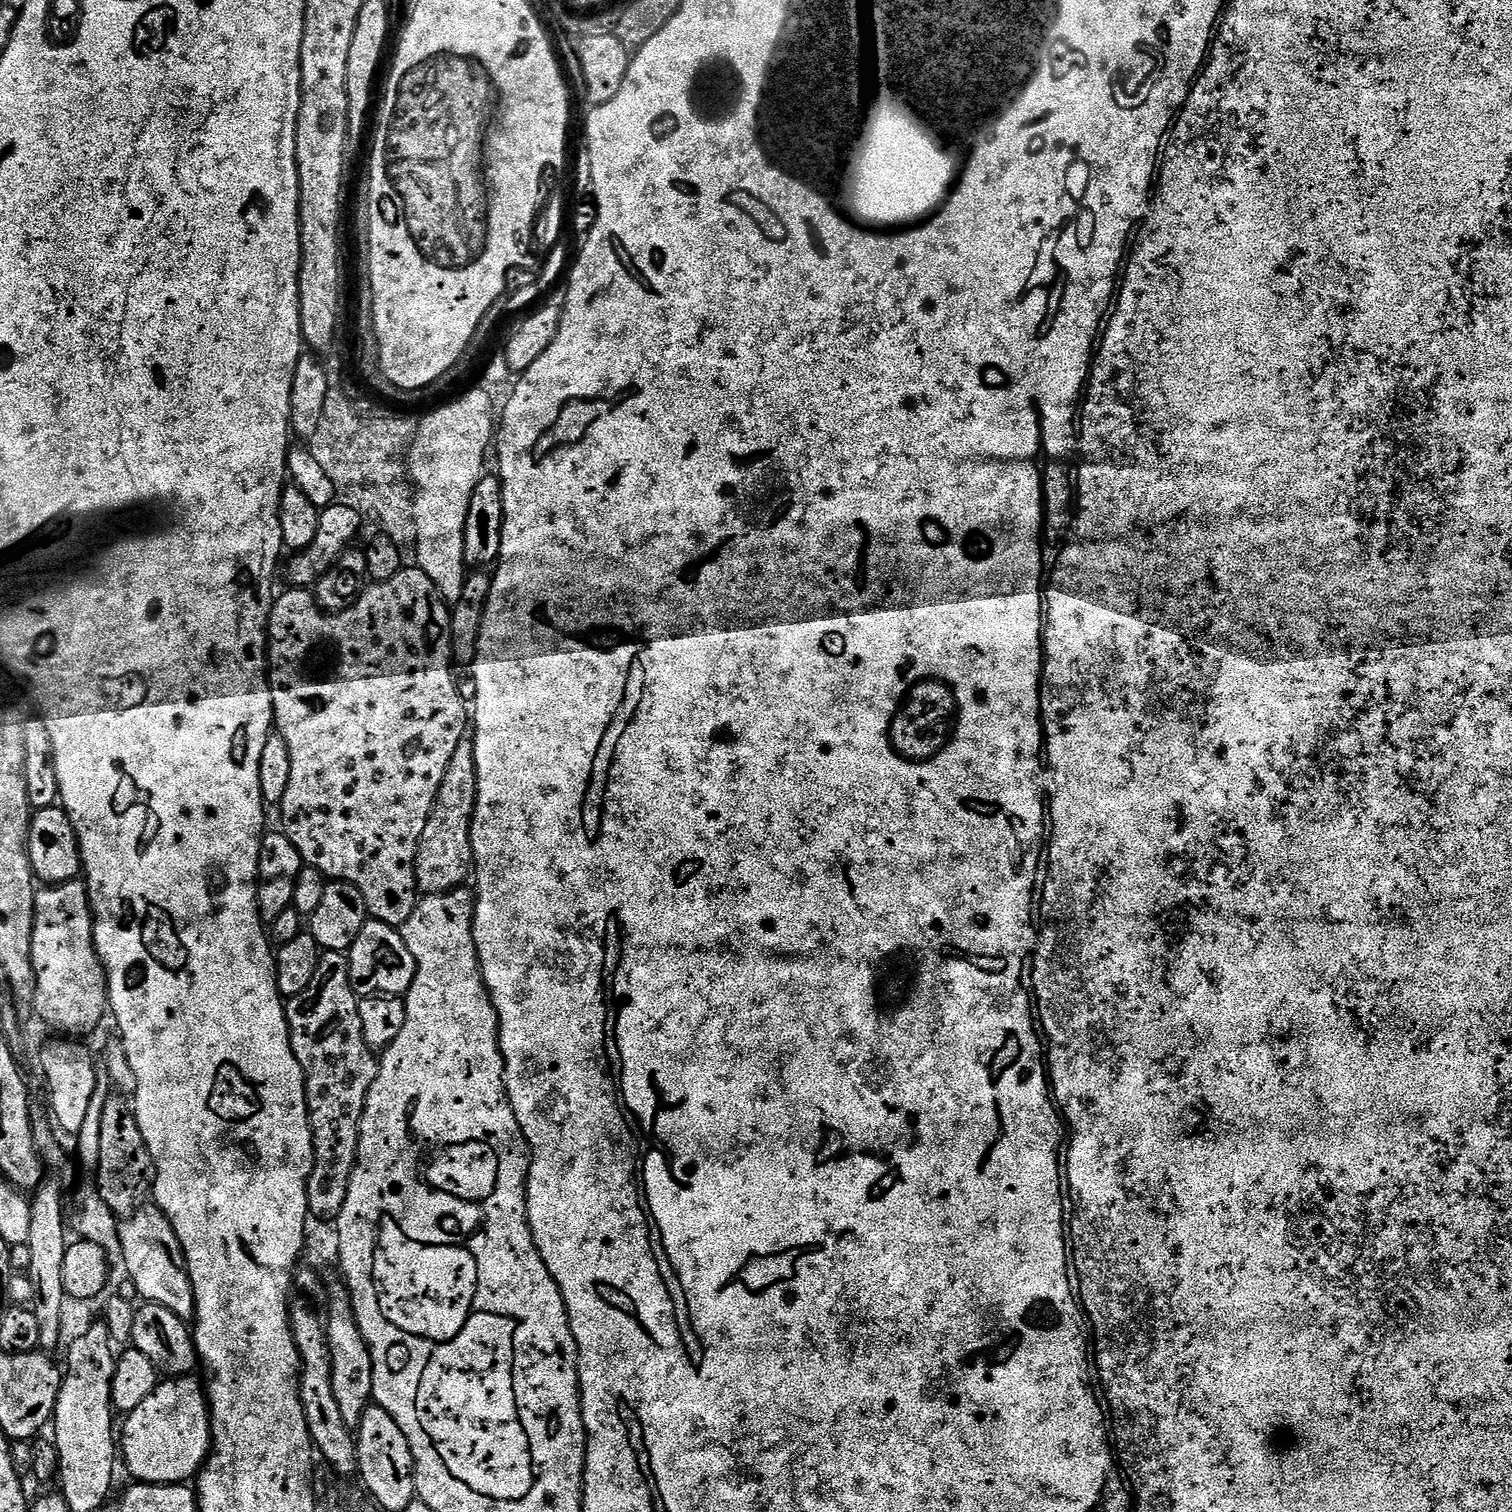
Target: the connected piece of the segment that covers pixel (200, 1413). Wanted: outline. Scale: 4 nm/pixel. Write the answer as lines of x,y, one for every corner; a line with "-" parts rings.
191,1375
168,1378
159,1384
138,1406
138,1410
127,1413
122,1432
122,1464
128,1467
131,1479
146,1484
182,1484
192,1479
204,1466
212,1451
212,1417
208,1407
208,1393
203,1383
192,1380

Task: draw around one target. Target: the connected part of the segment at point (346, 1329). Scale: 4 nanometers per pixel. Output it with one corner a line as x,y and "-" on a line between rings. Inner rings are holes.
343,1283
329,1287
326,1292
328,1309
328,1345
332,1355
332,1377
334,1378
334,1398
338,1398
338,1407
342,1410
342,1419
350,1429
357,1429
362,1416
370,1406
372,1387
374,1386
374,1362
368,1349
366,1338
356,1321
356,1312
352,1308
352,1297
348,1295

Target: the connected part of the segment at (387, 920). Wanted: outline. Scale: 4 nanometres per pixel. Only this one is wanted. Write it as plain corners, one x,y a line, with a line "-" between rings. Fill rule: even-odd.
405,566
401,568
398,574
394,574
394,578
389,580
381,580
372,582
365,587
364,592
358,598
358,602
354,606
350,606
350,610
345,612
326,612
321,608
315,595
307,588
289,587
288,592
284,592
275,597
272,601
272,613
268,619
268,681
272,683
272,714
274,717
275,731
286,742
286,746
290,750
290,786
286,786
286,794
282,797
278,805
278,811
284,815
284,825
282,831
284,835
290,838
290,842
294,842
294,846
298,850
298,854
304,859
305,865
310,868
316,868
329,881
344,880
347,884
358,886
358,890
362,890
362,894
366,898
366,906
368,907
369,917
373,920
380,920
383,924
391,924
399,926
406,922
406,918
410,918
410,914
414,914
418,903
418,887
416,881
416,855
418,854
418,846
422,838
422,830
426,830
426,822
432,813
432,807
436,804
438,798
438,790
442,786
442,782
448,773
450,766
450,758
454,758
454,750
458,750
458,742
462,742
466,738
467,730
470,728
470,708
464,705
464,700
460,697
460,692
456,689
456,680
452,677
452,668
454,669
454,657
452,654
452,613
449,605
443,596
434,586
434,582
430,582
430,578
419,566

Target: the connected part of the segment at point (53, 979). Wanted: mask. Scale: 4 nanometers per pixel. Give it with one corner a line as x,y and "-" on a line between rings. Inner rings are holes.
77,878
66,882
65,884
54,884
44,886
36,893
36,913
34,914
34,942
32,943
32,961
34,962
34,974
36,975
36,1002
34,1005
35,1015
40,1015
46,1023
52,1028
57,1028
60,1032
69,1032
67,1034
72,1038
84,1038
87,1032
92,1032
100,1023
103,1022
104,1016
109,1015
109,997
108,997
108,974
104,969
104,963
100,960
100,954
96,949
94,940
94,928
96,922
92,916
92,899
89,896
88,885
83,879

